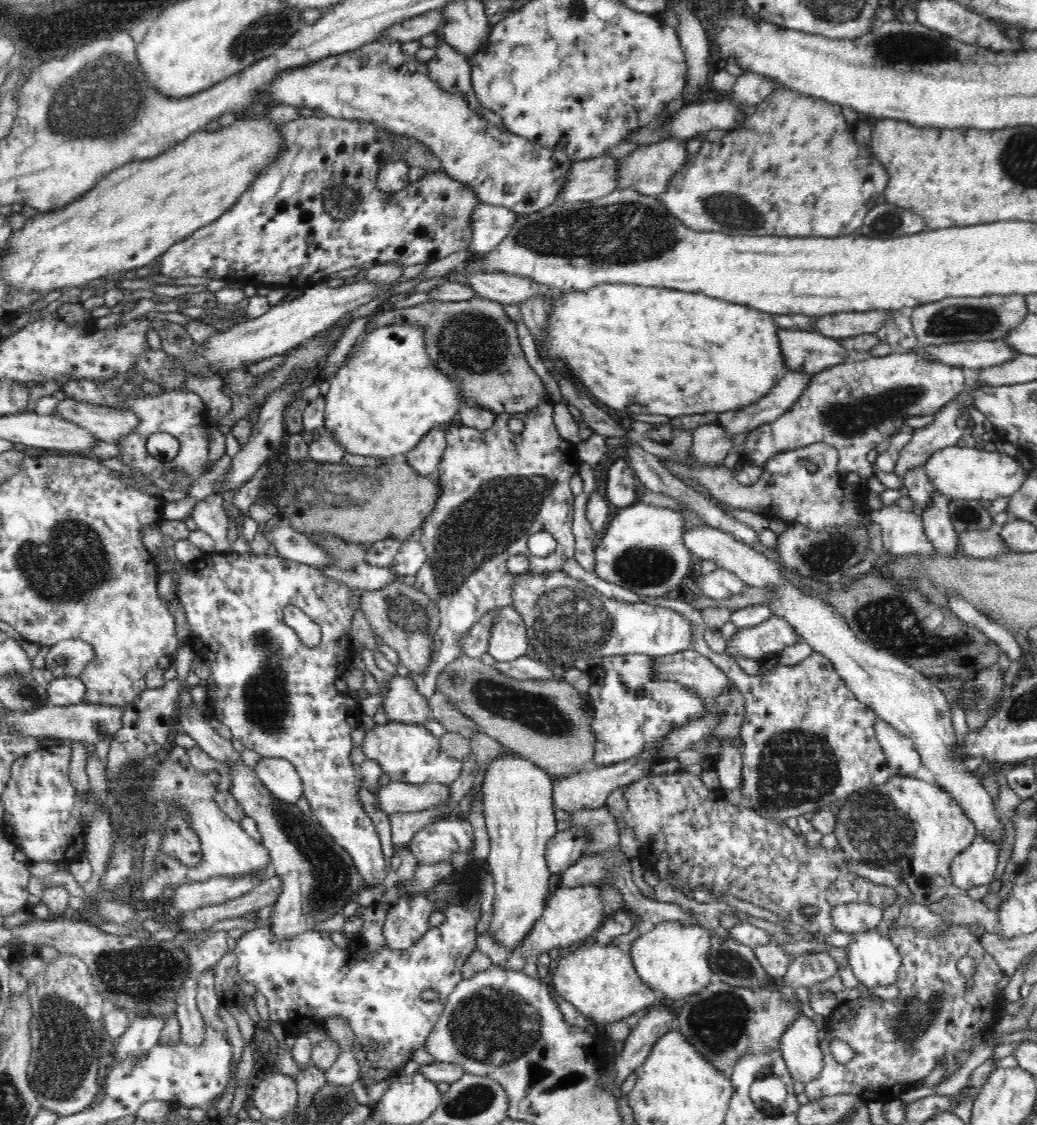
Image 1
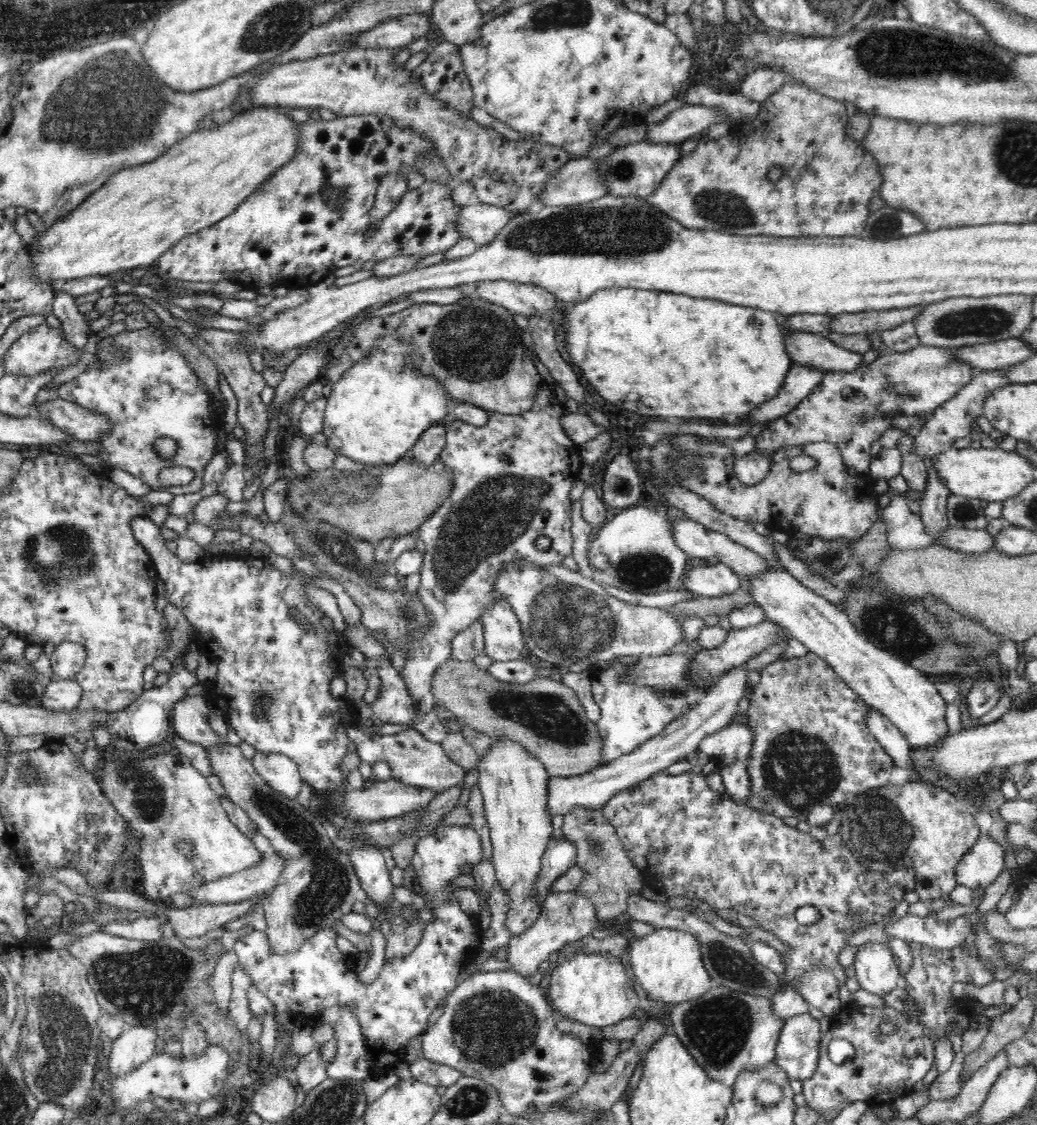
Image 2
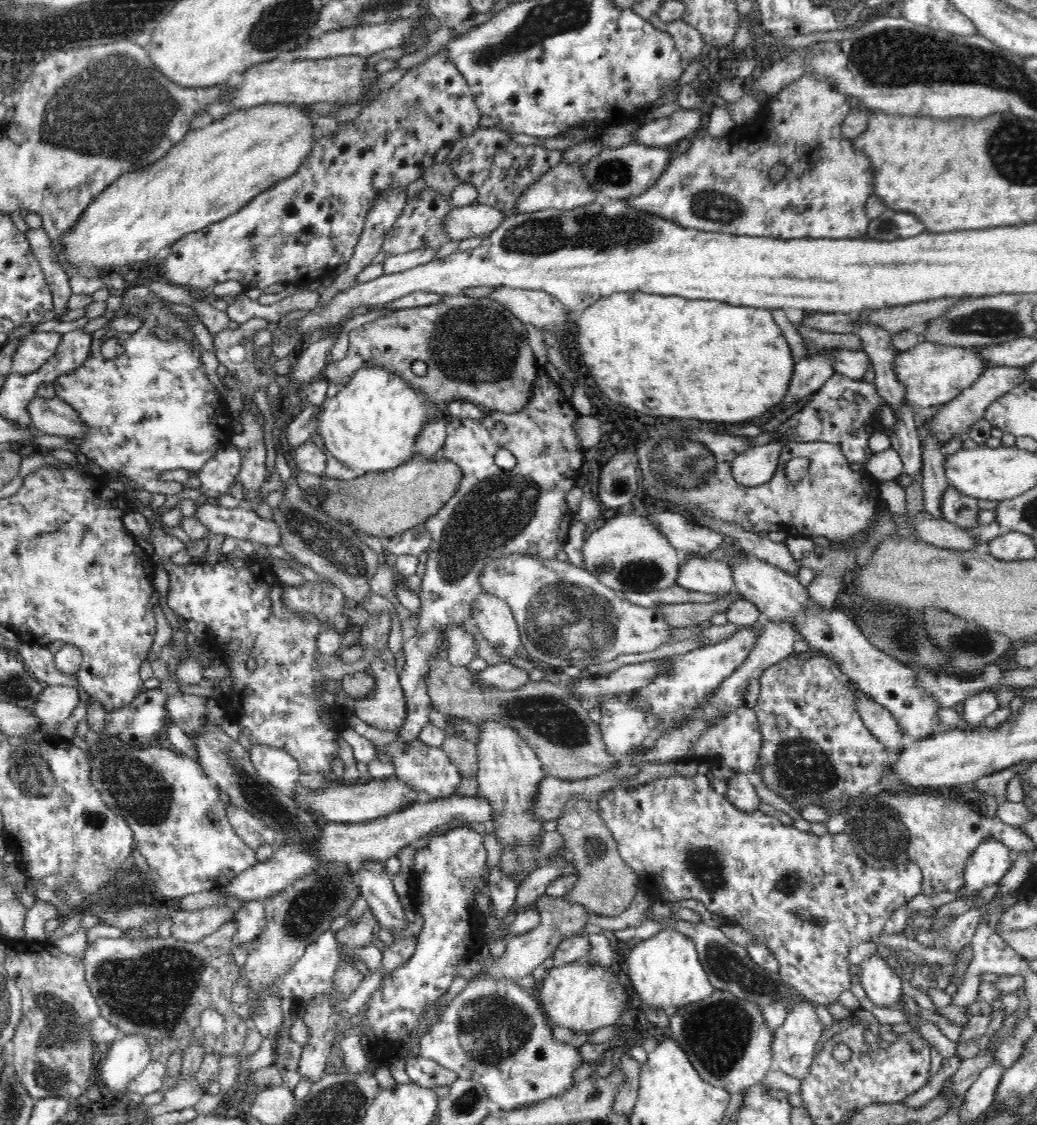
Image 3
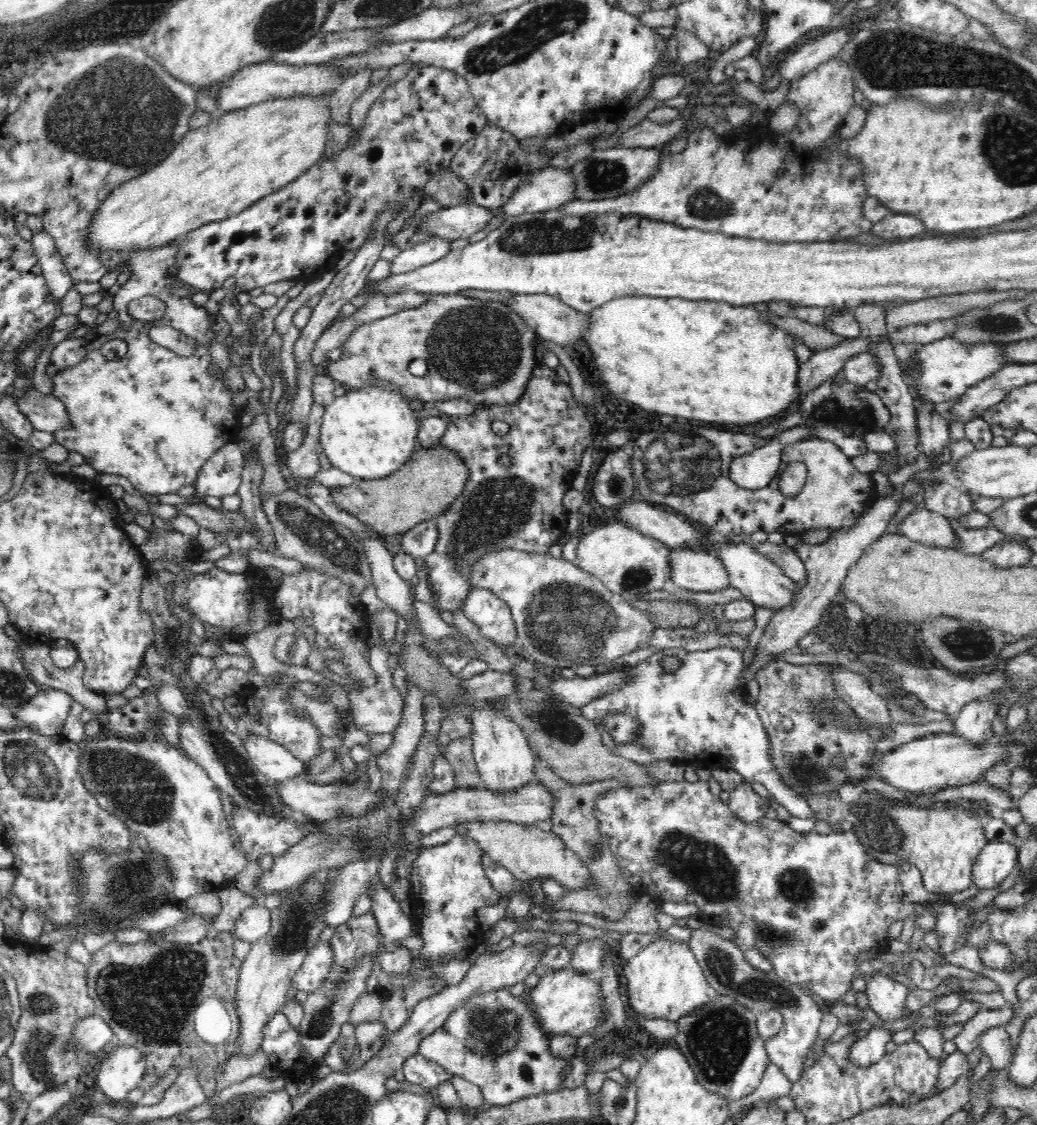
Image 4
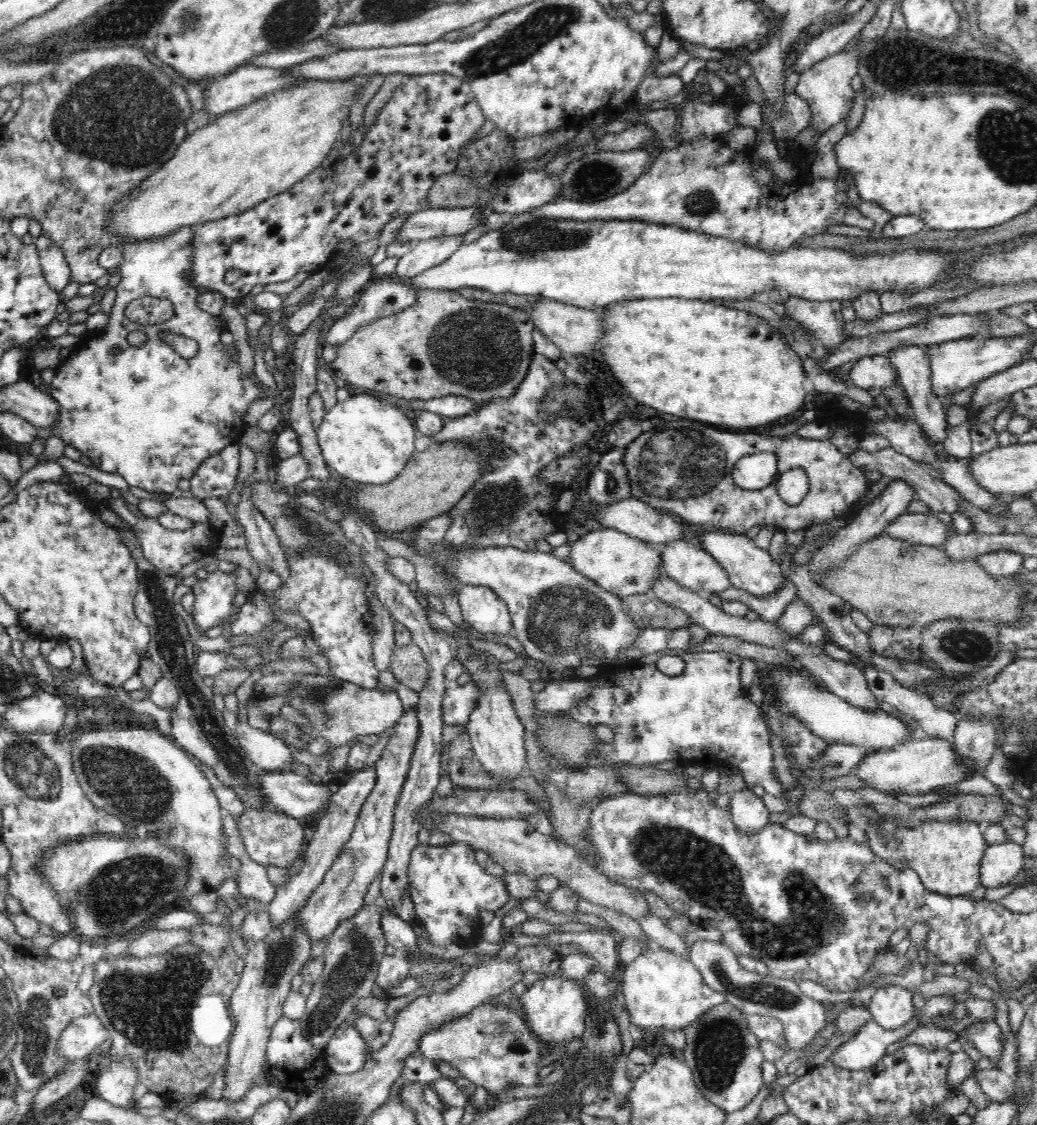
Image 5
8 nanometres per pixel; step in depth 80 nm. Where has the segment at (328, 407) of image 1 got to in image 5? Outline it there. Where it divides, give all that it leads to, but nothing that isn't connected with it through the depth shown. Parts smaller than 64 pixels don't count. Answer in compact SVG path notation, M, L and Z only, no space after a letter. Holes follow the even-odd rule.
M354 394L348 400L340 403L336 403L328 412L325 412L325 417L320 423L319 428L317 429L317 438L319 443L319 448L323 454L324 460L326 461L327 466L330 466L332 470L336 470L340 476L353 480L356 483L362 484L386 484L391 480L394 480L406 466L406 463L411 459L411 456L416 452L414 446L415 440L415 431L412 415L408 412L402 412L398 409L398 406L395 406L394 403L396 399L392 400L392 403L386 402L386 400L381 400L376 398L376 396L371 396L368 394Z

